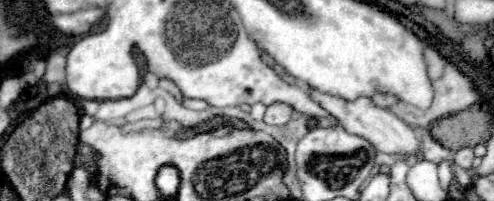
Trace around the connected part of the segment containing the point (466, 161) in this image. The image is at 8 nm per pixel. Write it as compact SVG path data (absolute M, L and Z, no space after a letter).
M464 147L464 149L458 149L454 153L454 163L462 169L472 169L472 161L474 161L474 151L470 147Z

